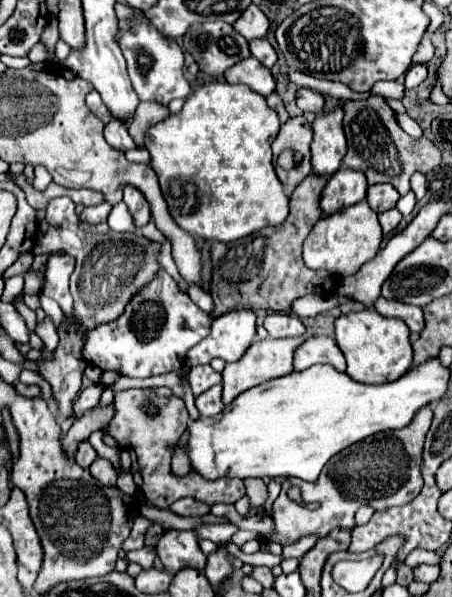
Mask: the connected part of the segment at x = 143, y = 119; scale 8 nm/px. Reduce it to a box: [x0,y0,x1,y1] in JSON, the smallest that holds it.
[129,101,169,147]

